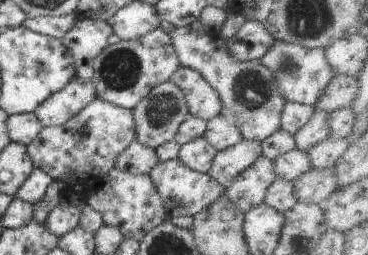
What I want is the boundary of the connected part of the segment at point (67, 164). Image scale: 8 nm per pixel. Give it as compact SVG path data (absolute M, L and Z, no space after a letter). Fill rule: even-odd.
M96 98L83 108L74 118L67 120L60 126L43 127L31 144L26 146L26 152L31 158L34 169L45 172L53 181L60 181L66 186L72 186L74 182L81 182L88 174L96 176L111 170L117 158L132 143L136 141L135 120L131 109L116 106L107 100Z

